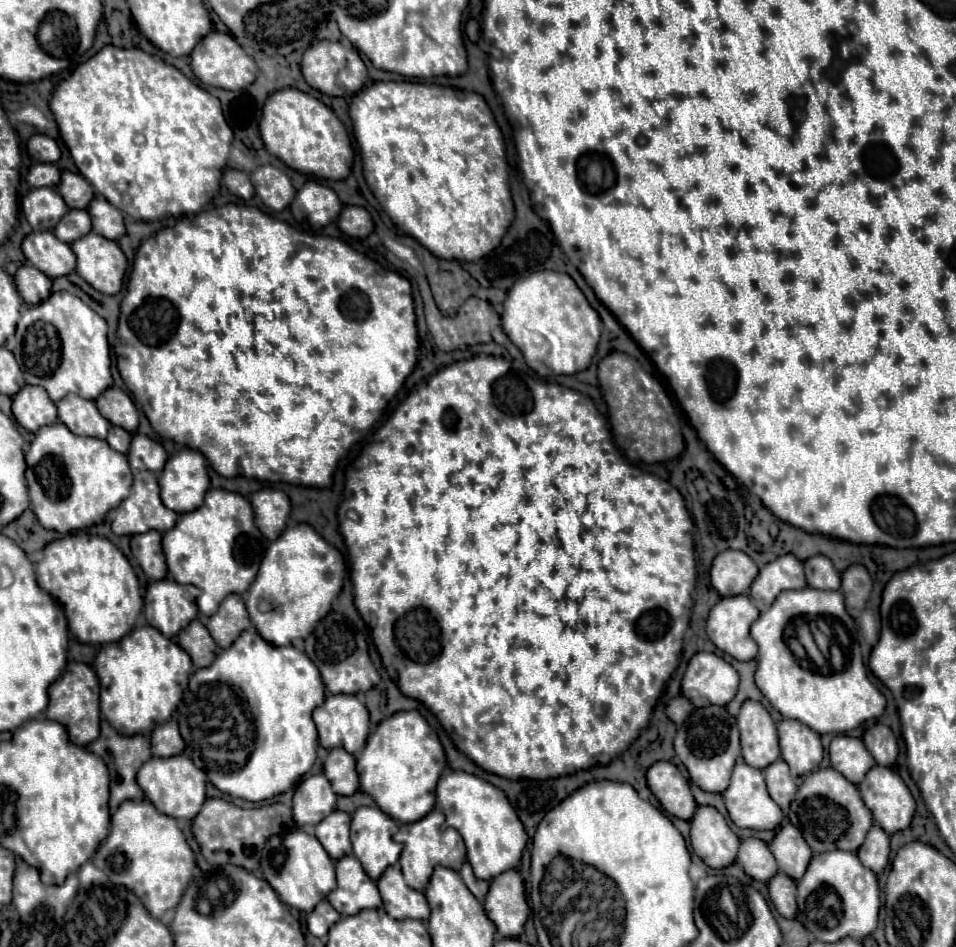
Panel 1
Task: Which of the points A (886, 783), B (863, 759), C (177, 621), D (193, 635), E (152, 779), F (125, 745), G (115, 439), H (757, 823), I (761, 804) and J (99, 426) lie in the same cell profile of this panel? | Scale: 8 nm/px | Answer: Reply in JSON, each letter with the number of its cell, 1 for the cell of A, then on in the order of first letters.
{"A":1,"B":2,"C":3,"D":4,"E":5,"F":6,"G":7,"H":8,"I":8,"J":9}

